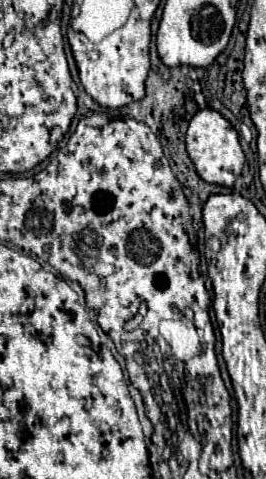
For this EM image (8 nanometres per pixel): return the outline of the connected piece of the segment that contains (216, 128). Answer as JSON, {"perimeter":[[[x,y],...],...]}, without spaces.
{"perimeter":[[[215,109],[197,111],[189,121],[185,141],[187,141],[187,153],[195,163],[195,169],[203,181],[231,187],[235,179],[241,175],[241,169],[245,165],[245,155],[239,145],[239,135],[219,111]]]}

